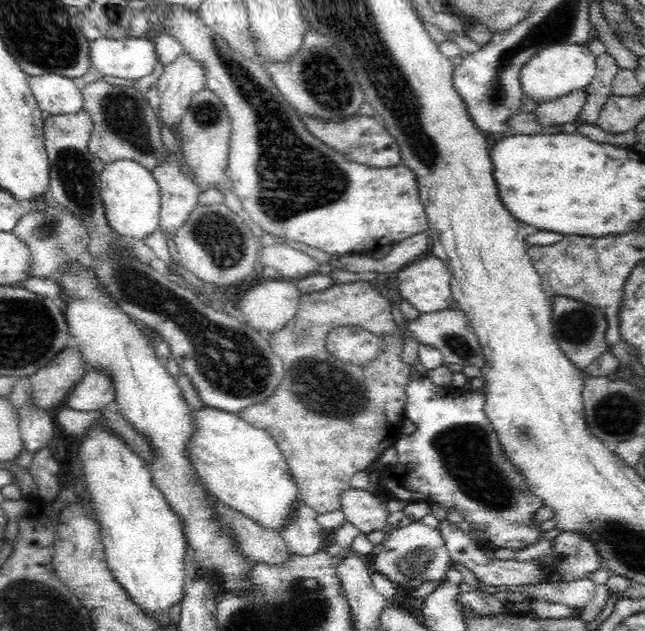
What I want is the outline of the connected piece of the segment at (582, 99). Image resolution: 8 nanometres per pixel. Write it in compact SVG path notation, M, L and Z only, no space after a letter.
M587 89L573 90L567 96L538 104L534 113L542 126L574 123L587 104Z

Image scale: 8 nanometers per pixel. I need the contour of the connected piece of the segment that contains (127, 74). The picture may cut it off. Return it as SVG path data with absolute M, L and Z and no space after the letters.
M101 37L90 43L89 61L91 62L91 68L99 74L103 74L103 76L137 81L152 73L159 58L154 44L146 40L145 37L120 38L120 40Z

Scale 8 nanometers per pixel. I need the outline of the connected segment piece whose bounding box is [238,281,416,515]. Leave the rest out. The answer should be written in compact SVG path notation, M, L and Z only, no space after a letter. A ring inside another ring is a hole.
M355 281L352 283L334 283L329 288L320 291L313 292L301 292L299 298L299 307L294 315L288 321L288 324L276 332L272 332L268 336L268 341L270 343L271 349L280 357L283 362L284 378L280 381L280 384L276 387L274 394L269 396L265 401L251 404L241 410L238 415L243 418L248 424L255 426L256 428L264 429L271 438L275 441L284 459L287 461L288 467L290 468L294 483L298 486L298 498L300 502L304 502L306 505L310 506L318 515L325 514L326 512L333 512L334 510L339 510L341 506L340 494L344 494L344 490L348 491L351 488L351 478L360 471L365 471L370 464L372 464L376 459L378 459L384 452L390 448L394 447L396 440L400 438L401 426L404 420L404 407L406 404L406 387L412 378L416 376L413 368L404 363L400 357L401 350L403 348L403 338L399 334L399 329L396 326L396 322L392 319L392 313L390 313L391 302L386 299L382 294L375 289L371 281ZM339 326L356 326L360 327L378 337L382 337L382 346L380 346L380 354L374 356L366 364L346 364L337 358L331 356L331 354L325 348L325 340L327 334L331 332L333 328Z

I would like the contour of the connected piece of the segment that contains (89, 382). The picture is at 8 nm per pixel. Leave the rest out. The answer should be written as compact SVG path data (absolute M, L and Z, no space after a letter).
M93 368L75 384L65 400L71 409L81 412L99 411L115 404L111 378L105 370Z

